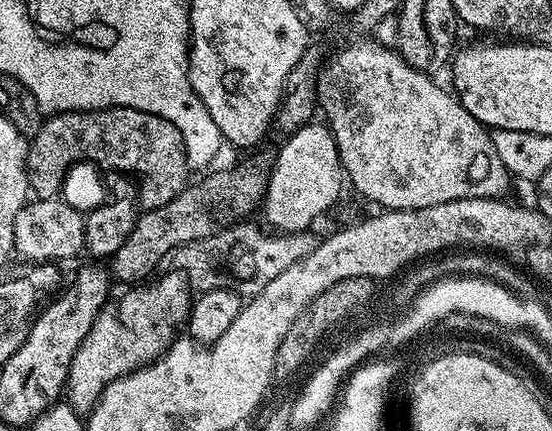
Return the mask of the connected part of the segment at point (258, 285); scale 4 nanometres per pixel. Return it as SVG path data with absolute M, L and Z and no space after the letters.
M246 222L232 225L235 226L232 230L220 229L211 235L211 239L213 239L211 260L213 262L221 260L219 266L225 268L228 283L240 296L259 294L278 274L285 272L285 268L289 268L289 264L297 264L297 260L309 256L309 252L313 252L317 245L317 238L314 238L311 232L268 232L266 229L258 230L253 223Z

